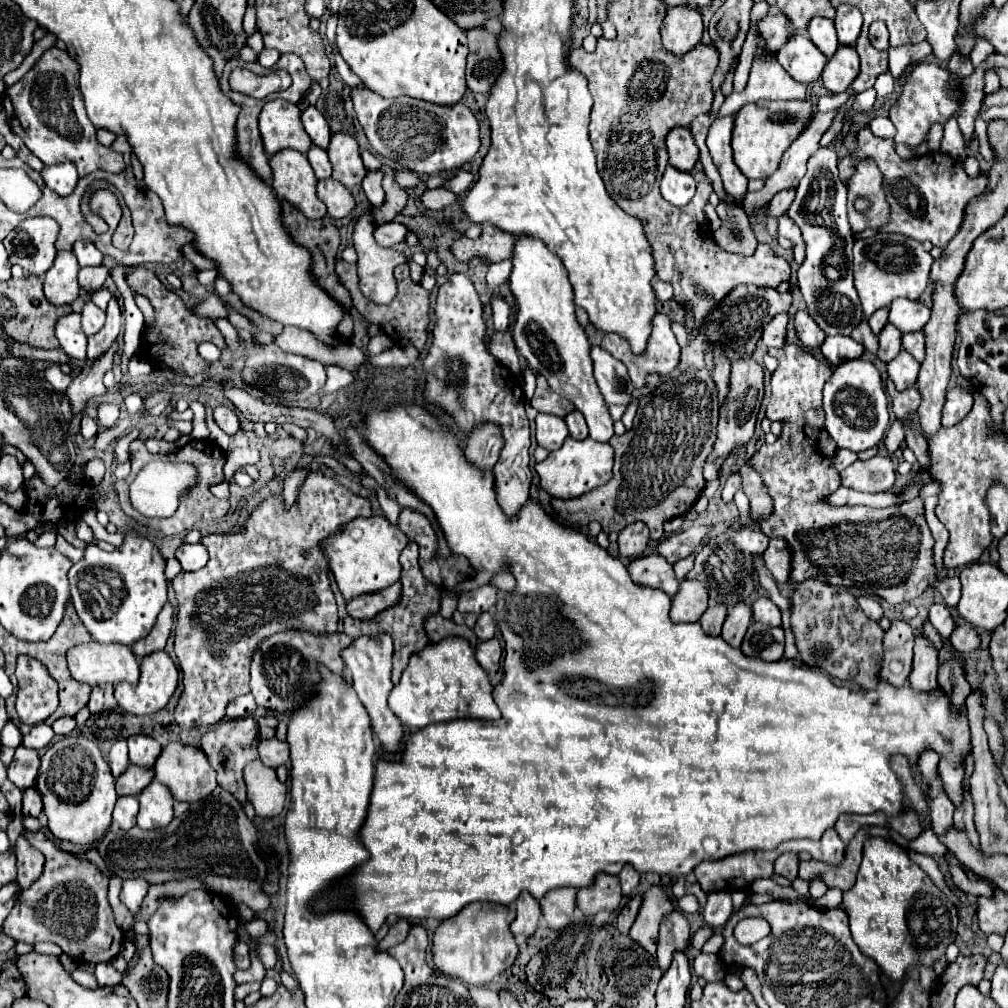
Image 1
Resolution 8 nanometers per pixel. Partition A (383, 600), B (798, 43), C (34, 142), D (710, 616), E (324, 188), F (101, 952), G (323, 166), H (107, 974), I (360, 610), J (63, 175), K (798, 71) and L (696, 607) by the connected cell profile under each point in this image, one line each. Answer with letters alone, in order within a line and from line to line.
A I
B K
C
D
E
F
G
H
J
L

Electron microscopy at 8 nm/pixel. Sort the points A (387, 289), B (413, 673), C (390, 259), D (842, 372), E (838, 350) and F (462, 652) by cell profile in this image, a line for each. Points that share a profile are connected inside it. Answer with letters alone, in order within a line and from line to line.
A C
B F
D
E

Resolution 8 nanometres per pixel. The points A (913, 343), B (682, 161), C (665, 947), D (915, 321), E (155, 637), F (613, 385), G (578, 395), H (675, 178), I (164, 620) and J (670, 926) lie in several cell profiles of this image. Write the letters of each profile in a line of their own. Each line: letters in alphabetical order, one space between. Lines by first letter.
A
B
C J
D
E I
F
G
H

